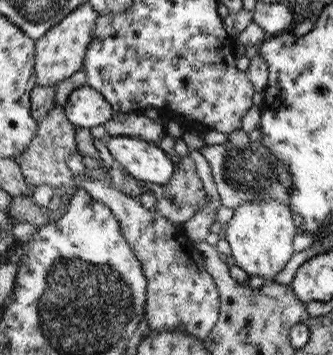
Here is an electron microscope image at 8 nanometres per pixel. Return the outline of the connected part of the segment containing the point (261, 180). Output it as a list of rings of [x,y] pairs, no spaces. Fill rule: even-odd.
[[[240,127],[240,131],[228,134],[227,143],[219,145],[205,144],[200,149],[200,152],[206,157],[206,162],[210,164],[210,171],[222,206],[233,211],[236,206],[242,205],[244,202],[260,202],[266,198],[274,198],[274,200],[278,200],[278,202],[290,207],[291,191],[295,187],[292,173],[289,172],[291,168],[283,160],[276,159],[276,155],[272,155],[271,149],[266,144],[262,144],[261,141],[252,141],[249,133],[244,132],[242,127]]]

